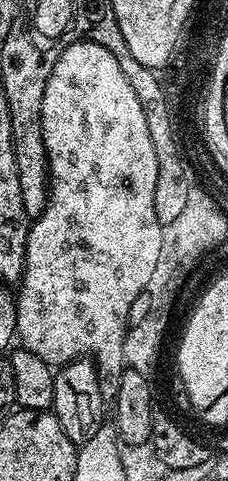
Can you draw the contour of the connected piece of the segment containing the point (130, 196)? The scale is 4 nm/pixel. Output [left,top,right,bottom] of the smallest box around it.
[16,41,162,395]

